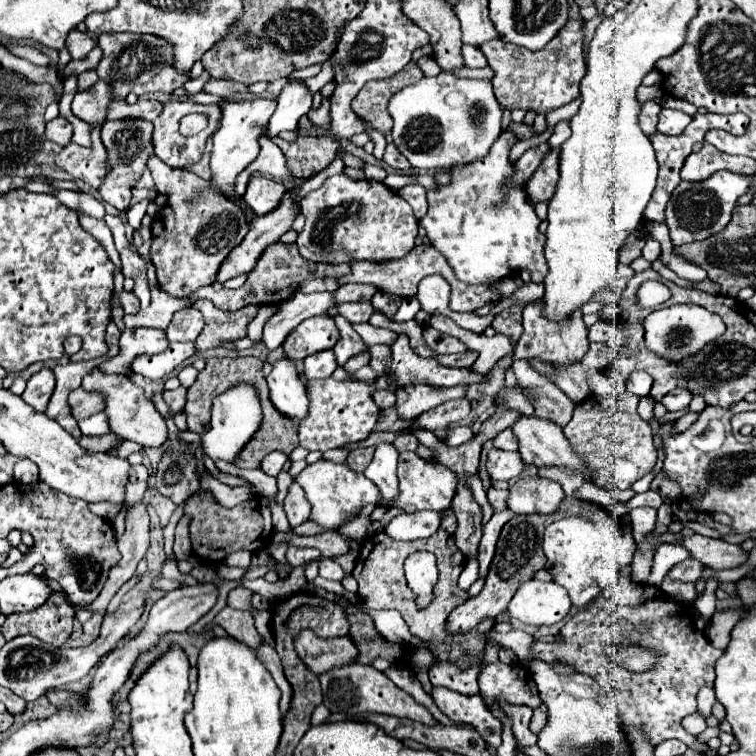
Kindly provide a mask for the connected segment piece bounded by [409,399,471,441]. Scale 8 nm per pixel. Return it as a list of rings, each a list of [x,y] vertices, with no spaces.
[[[469,399],[445,401],[445,403],[433,407],[433,409],[429,409],[429,411],[425,411],[425,413],[421,413],[421,415],[413,421],[413,425],[411,425],[409,429],[411,429],[411,431],[427,429],[427,431],[435,433],[439,441],[445,441],[447,429],[449,429],[453,423],[465,419],[469,411],[471,411]]]

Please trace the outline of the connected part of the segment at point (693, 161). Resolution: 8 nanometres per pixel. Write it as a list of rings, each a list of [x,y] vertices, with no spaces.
[[[705,141],[697,153],[691,153],[687,157],[687,161],[681,169],[681,179],[683,181],[701,181],[721,169],[741,175],[741,157],[721,153],[719,149],[715,149],[713,145],[709,145]]]

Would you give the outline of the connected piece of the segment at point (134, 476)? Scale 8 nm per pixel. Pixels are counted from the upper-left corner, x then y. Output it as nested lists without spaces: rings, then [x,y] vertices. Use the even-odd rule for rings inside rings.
[[[131,465],[131,469],[129,469],[129,481],[131,483],[147,481],[147,477],[149,477],[149,471],[145,465]]]

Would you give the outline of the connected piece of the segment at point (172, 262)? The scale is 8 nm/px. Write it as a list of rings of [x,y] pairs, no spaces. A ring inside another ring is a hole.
[[[155,153],[147,161],[147,167],[151,169],[155,189],[167,193],[167,205],[157,215],[153,225],[151,261],[157,271],[159,287],[173,297],[185,297],[215,281],[219,265],[231,249],[245,239],[249,225],[239,205],[217,191],[207,191],[207,181],[195,177],[193,173],[165,165]],[[187,199],[195,201],[187,203]]]

